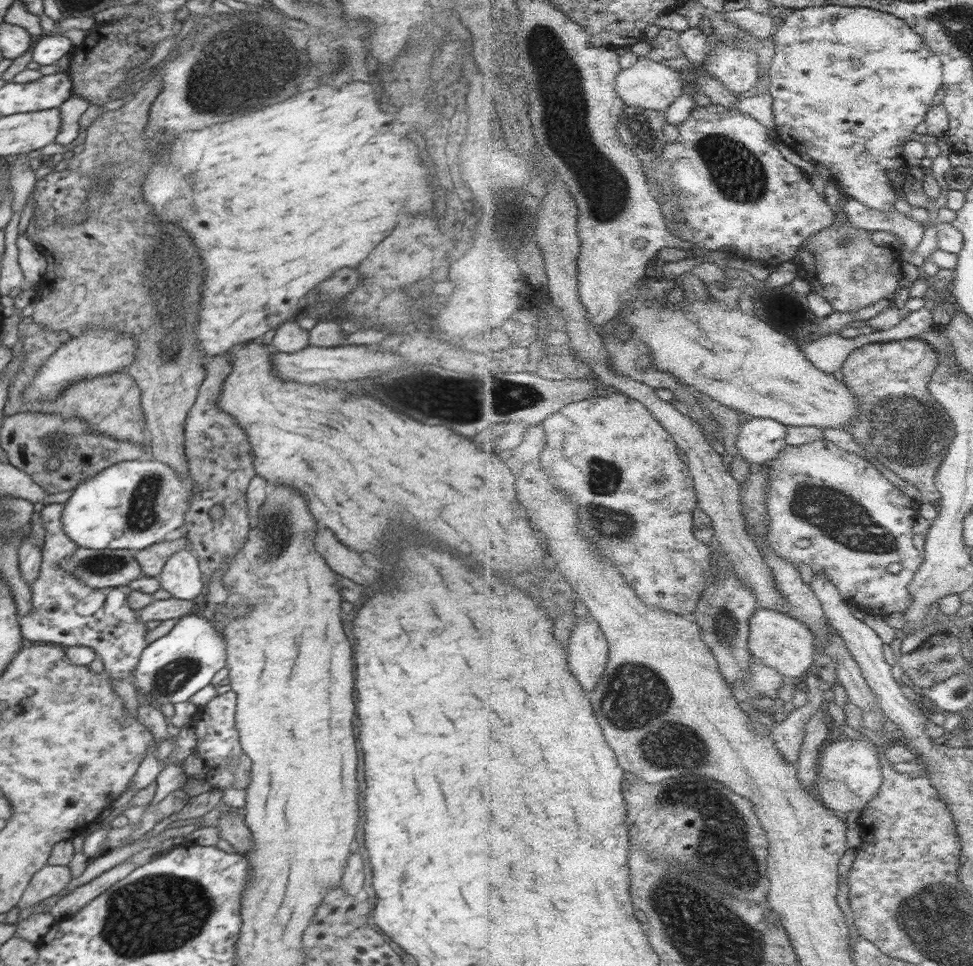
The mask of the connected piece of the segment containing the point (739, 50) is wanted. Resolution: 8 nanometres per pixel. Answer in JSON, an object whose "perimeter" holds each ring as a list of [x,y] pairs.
{"perimeter":[[[719,40],[718,46],[709,52],[704,67],[720,79],[728,90],[750,95],[762,77],[759,58],[759,49],[730,46]]]}

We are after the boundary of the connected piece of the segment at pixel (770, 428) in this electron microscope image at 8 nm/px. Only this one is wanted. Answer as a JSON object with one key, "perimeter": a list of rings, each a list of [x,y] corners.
{"perimeter":[[[754,417],[743,425],[738,446],[752,466],[765,466],[776,460],[789,445],[788,425],[772,418]]]}

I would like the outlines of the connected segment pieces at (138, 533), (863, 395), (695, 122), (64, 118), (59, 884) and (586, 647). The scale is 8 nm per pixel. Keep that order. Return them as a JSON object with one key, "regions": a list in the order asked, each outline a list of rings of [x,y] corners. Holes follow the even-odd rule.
{"regions":[[[[147,459],[117,462],[95,474],[92,478],[79,484],[70,499],[65,503],[62,513],[62,524],[65,533],[76,542],[78,547],[94,550],[134,549],[136,552],[147,546],[167,540],[181,533],[185,514],[189,510],[189,498],[194,479],[191,473],[187,479],[179,477],[178,472],[169,464]]],[[[914,337],[887,343],[866,342],[863,347],[854,349],[842,370],[844,380],[857,394],[861,408],[861,413],[853,422],[855,439],[902,479],[918,486],[926,503],[940,498],[941,493],[936,485],[937,472],[953,444],[953,438],[957,436],[952,418],[929,391],[930,380],[937,369],[937,350],[922,337]]],[[[712,104],[708,107],[700,107],[698,105],[694,112],[692,112],[690,119],[684,122],[684,125],[682,125],[680,130],[682,135],[679,138],[680,140],[672,144],[668,143],[663,155],[660,155],[660,159],[657,160],[658,164],[650,170],[650,175],[659,182],[657,186],[653,187],[653,189],[657,197],[661,199],[669,227],[684,241],[694,243],[699,246],[702,251],[733,252],[733,254],[740,259],[762,260],[762,262],[764,262],[764,266],[774,269],[785,262],[794,261],[801,250],[801,247],[805,245],[805,243],[809,241],[813,235],[829,229],[833,226],[833,224],[835,224],[835,222],[837,222],[837,215],[836,212],[832,210],[832,205],[828,204],[828,200],[826,200],[824,193],[820,194],[820,192],[814,188],[810,175],[805,173],[802,168],[794,166],[790,160],[787,160],[784,157],[784,154],[782,154],[782,152],[776,148],[776,144],[774,144],[774,139],[776,137],[775,133],[770,132],[768,128],[766,128],[766,125],[759,122],[750,114],[742,113],[737,109],[733,110],[733,108],[728,108],[718,104]],[[665,186],[675,188],[677,193],[665,196]],[[677,218],[681,218],[683,223],[678,224]]],[[[72,94],[68,100],[66,100],[60,108],[60,133],[54,139],[56,144],[70,144],[79,135],[79,122],[82,114],[91,106],[86,102],[85,98]]],[[[49,866],[36,873],[28,883],[20,902],[16,904],[20,910],[26,913],[30,908],[50,896],[58,894],[68,886],[72,880],[72,873],[67,866]]],[[[591,613],[579,618],[570,638],[569,663],[589,694],[605,677],[611,661],[610,646],[600,622]]]]}

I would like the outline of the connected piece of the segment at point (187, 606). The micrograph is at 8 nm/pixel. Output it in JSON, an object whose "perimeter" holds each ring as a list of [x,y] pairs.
{"perimeter":[[[168,598],[167,600],[158,600],[152,602],[146,608],[136,612],[136,622],[140,620],[142,624],[149,621],[166,621],[170,619],[180,619],[189,615],[196,609],[196,601],[185,599]]]}

